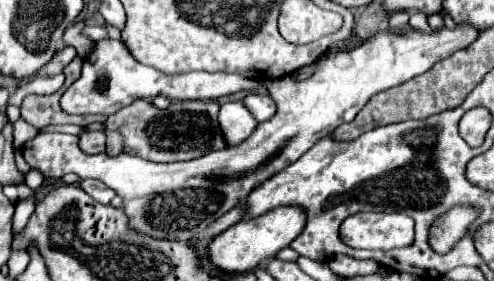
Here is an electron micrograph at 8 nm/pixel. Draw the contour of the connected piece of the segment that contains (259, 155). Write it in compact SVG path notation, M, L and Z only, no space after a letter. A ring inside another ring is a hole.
M458 24L456 30L442 28L432 34L422 34L418 30L408 30L400 34L392 32L380 32L374 38L364 40L364 44L356 46L354 50L348 52L338 52L328 56L322 66L314 72L310 80L304 82L294 82L290 76L266 80L264 86L268 88L272 100L276 102L276 114L260 122L256 130L252 132L250 138L246 138L238 146L230 146L224 150L208 152L206 156L190 162L170 162L170 164L156 164L142 160L138 156L130 156L126 152L120 152L118 156L108 156L106 152L102 154L84 154L78 148L78 136L72 134L44 134L40 132L36 138L28 140L22 146L24 160L30 164L30 168L40 170L46 178L60 178L64 174L76 174L80 180L84 178L96 178L102 180L108 188L112 188L120 198L122 198L122 210L126 210L128 216L128 228L138 234L146 234L152 238L166 238L166 240L176 240L176 242L190 242L192 236L204 232L216 218L232 210L240 200L244 200L252 188L260 186L264 180L274 176L276 172L284 170L292 162L296 162L306 150L310 150L320 138L332 134L340 124L352 122L356 114L364 108L364 104L378 92L388 90L392 86L398 86L418 74L424 74L428 68L432 68L438 60L444 60L452 56L454 52L466 48L478 38L478 30L468 26L468 24Z

